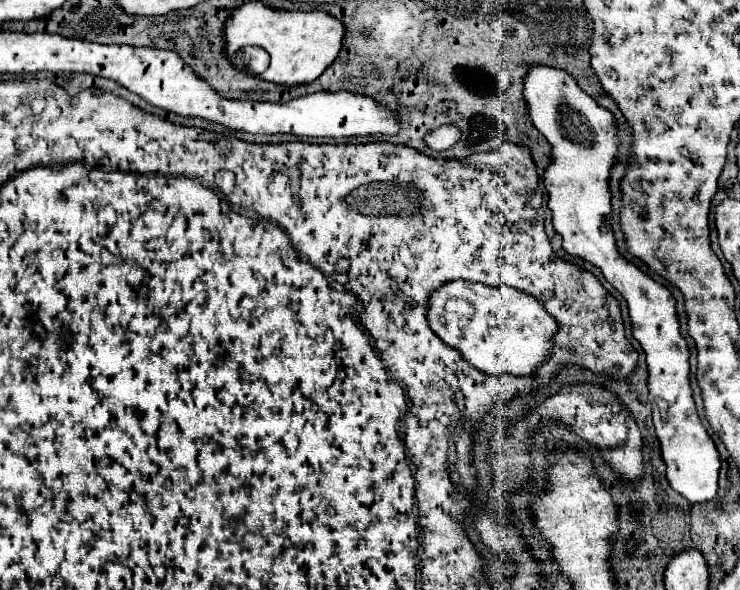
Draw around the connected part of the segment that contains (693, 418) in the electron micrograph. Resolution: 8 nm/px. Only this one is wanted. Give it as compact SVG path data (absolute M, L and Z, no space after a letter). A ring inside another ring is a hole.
M534 65L530 67L526 79L524 79L524 99L528 103L530 109L530 117L534 127L548 139L548 143L552 145L552 163L544 173L544 185L548 189L550 201L548 207L552 211L552 221L554 221L554 229L562 235L562 247L566 253L582 257L584 261L592 263L594 267L598 267L602 271L602 275L606 277L608 283L612 283L622 297L628 303L628 311L630 311L630 323L632 323L632 335L634 339L642 345L644 353L646 353L646 363L648 363L648 389L650 389L650 399L654 403L652 407L652 417L654 417L654 427L656 427L656 435L660 441L660 449L662 449L662 459L666 461L666 479L670 483L670 487L684 495L690 503L704 503L716 497L718 493L718 471L720 471L720 455L716 449L716 443L712 441L712 437L706 433L694 401L692 401L692 389L690 389L690 365L688 365L688 347L684 337L680 335L680 325L678 325L678 317L676 317L676 301L672 297L672 293L656 283L650 275L642 273L634 263L630 263L628 259L624 259L618 253L616 247L616 239L612 229L606 225L606 219L612 215L612 193L610 193L610 169L616 165L616 153L620 147L618 135L618 123L616 117L600 107L588 93L584 93L576 79L564 71L564 69L554 69L554 67L544 67L544 65ZM656 399L664 399L668 403L668 417L662 419L658 407L656 407Z

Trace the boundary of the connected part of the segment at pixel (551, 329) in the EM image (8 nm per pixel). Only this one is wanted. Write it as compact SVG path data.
M470 281L444 283L430 297L430 329L450 347L460 351L462 359L486 375L508 373L514 377L532 377L552 355L552 339L558 323L550 319L540 301L508 285L490 287Z

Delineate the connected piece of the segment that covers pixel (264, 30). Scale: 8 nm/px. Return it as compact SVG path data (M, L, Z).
M252 1L244 3L228 17L224 37L228 43L228 59L240 63L238 69L246 69L240 49L246 45L258 45L270 53L270 67L260 75L262 79L280 85L300 85L320 77L338 57L344 39L344 23L324 11L284 11L274 9L264 1Z

